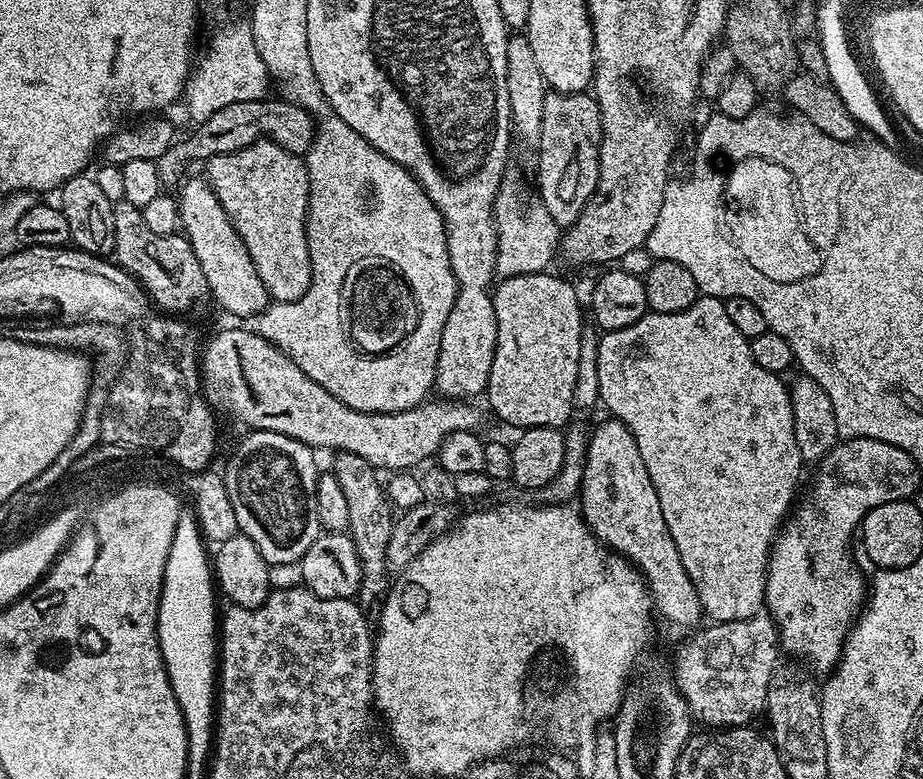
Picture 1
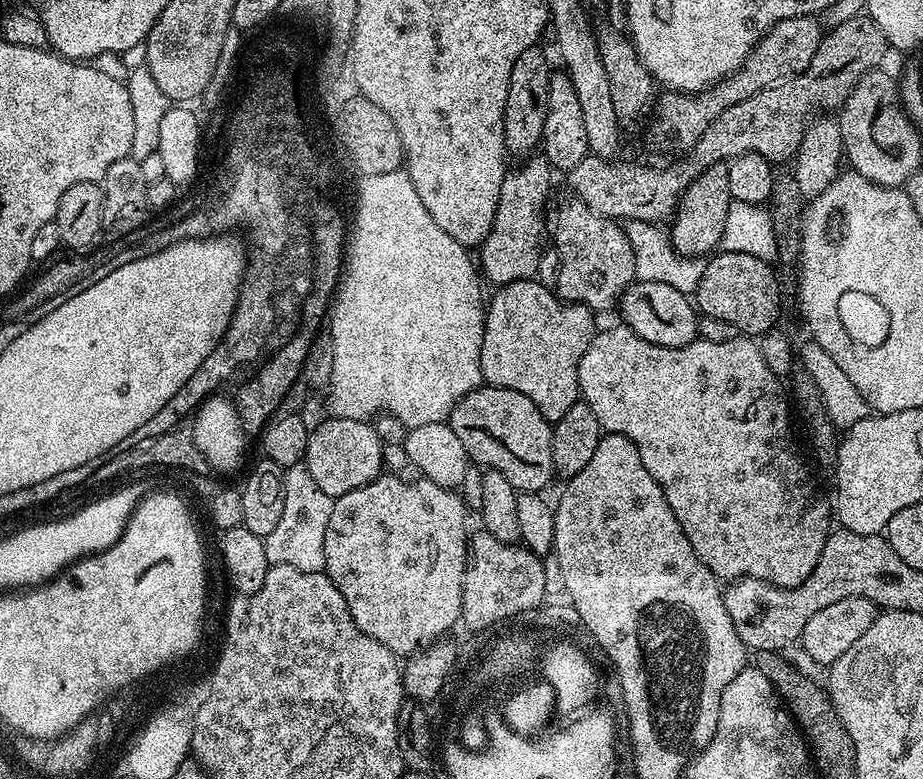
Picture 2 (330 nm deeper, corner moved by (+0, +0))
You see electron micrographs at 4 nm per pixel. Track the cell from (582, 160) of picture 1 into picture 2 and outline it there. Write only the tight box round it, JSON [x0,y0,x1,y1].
[554,198,636,314]

